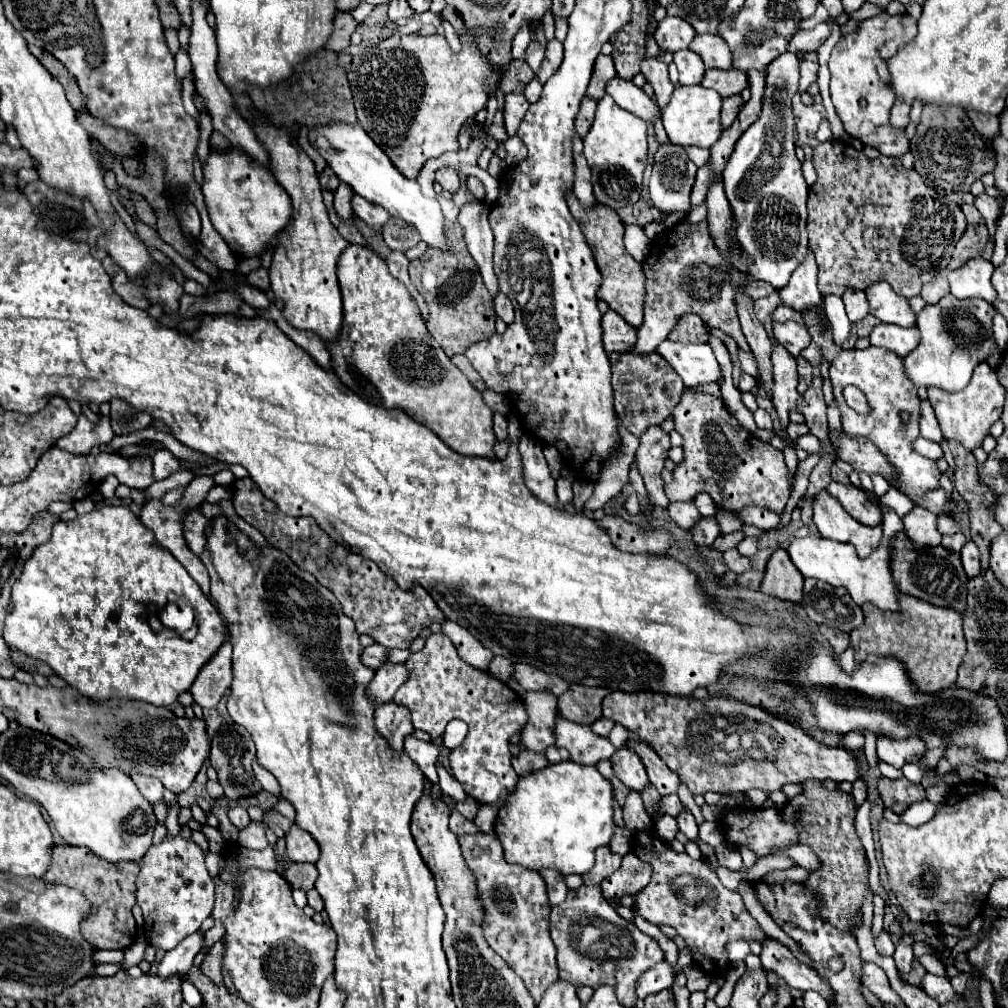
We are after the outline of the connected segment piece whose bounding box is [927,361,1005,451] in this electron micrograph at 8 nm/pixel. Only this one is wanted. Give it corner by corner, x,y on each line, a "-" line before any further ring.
985,361
977,365
971,383
963,391
947,393
937,387
929,387
927,391
929,391
929,403
933,405
933,411
939,419
945,439
957,439
967,451
981,447
985,435
989,435
991,425
1001,417
1005,403
1005,389
999,385
995,371

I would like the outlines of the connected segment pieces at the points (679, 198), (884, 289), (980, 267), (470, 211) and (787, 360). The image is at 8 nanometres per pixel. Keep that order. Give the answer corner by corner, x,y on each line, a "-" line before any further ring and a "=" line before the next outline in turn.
661,143
653,173
649,179
649,197
661,213
689,211
689,193
695,181
697,167
687,157
685,147
675,143
=
879,281
865,289
871,315
883,323
893,323
899,327
915,327
915,311
909,305
907,297
897,295
889,283
=
983,257
969,259
963,267
949,273
951,293
955,297
965,297
965,299
979,297
979,299
985,299
987,303
995,303
997,291
991,285
993,271
995,267
991,265
991,261
=
471,199
461,207
457,221
463,227
463,237
465,237
467,249
469,249
471,257
475,259
475,263
479,267
479,273
483,277
487,291
491,293
491,297
497,297
499,285
497,285
497,275
495,275
495,269
493,269
493,229
489,225
489,205
483,199
=
777,345
771,353
773,361
773,405
779,417
779,437
785,437
789,425
789,411
795,409
797,393
797,365
795,357
787,353
781,345

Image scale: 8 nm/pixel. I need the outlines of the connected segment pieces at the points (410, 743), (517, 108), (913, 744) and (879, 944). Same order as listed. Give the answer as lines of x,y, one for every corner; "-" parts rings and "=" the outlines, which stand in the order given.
407,737
405,739
405,753
417,763
417,767
423,771
423,775
431,781
437,783
437,771
435,771
435,763
437,763
437,755
439,755
439,747
435,747
433,743
425,743
419,741
415,737
=
523,93
505,95
505,127
511,137
517,133
527,109
529,109
529,101
=
877,737
877,755
881,761
901,769
907,761
915,763
923,757
925,747
915,737
909,741
889,741
889,737
=
881,933
875,939
875,947
877,947
877,951
881,955
893,955
893,951
895,951
895,945
893,945
893,941
891,941
891,937
887,933

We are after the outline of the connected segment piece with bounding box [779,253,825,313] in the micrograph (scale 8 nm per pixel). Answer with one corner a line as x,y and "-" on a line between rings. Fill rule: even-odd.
809,253
805,265
799,265
799,269
795,269
789,285
785,289
779,289
779,303
789,305
799,313
807,309
817,309
821,313
825,311
823,295
817,289
817,265
813,253

